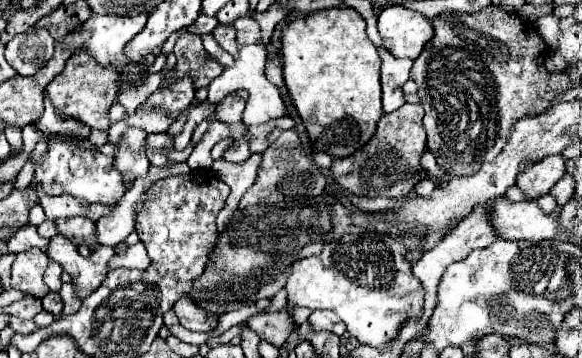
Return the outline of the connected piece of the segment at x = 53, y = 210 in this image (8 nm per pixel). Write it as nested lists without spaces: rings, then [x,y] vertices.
[[[30,183],[30,187],[36,189],[40,205],[42,205],[48,219],[60,219],[60,217],[70,219],[70,217],[76,217],[76,215],[84,215],[84,217],[90,215],[90,219],[96,221],[96,219],[100,219],[108,213],[106,207],[84,207],[84,203],[80,203],[78,199],[72,199],[70,195],[50,197],[40,189],[38,183]]]

